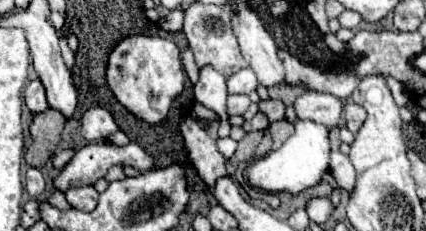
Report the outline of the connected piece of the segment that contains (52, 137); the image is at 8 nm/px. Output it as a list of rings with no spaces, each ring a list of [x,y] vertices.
[[[53,108],[35,114],[29,128],[33,136],[33,144],[25,152],[25,160],[29,166],[41,168],[55,154],[65,122],[67,118],[63,118],[63,114]]]

